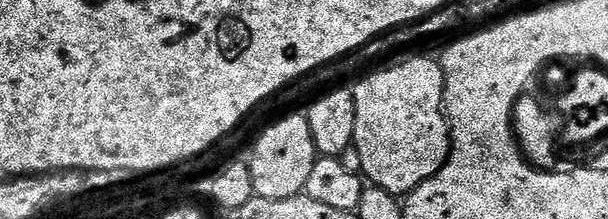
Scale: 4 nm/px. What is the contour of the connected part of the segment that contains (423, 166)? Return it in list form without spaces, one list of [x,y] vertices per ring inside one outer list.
[[[412,57],[401,65],[392,65],[381,73],[362,78],[354,85],[352,94],[356,104],[352,143],[362,158],[361,174],[375,188],[407,195],[447,163],[448,153],[452,149],[452,134],[448,131],[448,119],[444,115],[444,71],[440,68],[439,60]]]

